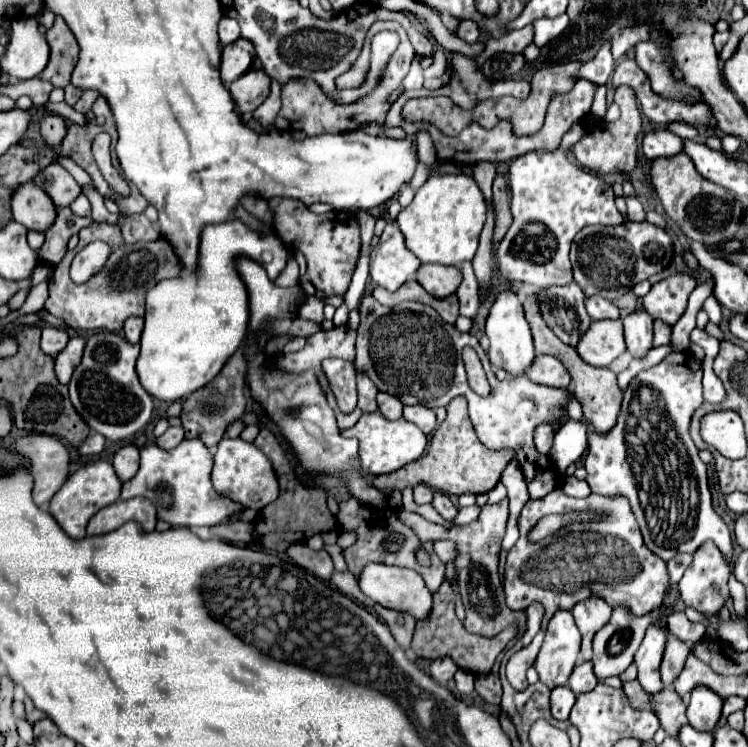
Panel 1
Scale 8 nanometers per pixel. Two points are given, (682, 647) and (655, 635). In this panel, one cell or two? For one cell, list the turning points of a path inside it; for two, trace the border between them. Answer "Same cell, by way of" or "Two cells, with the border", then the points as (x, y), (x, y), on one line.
Two cells, with the border (665, 687), (661, 679), (660, 668), (663, 660), (663, 655), (665, 652), (665, 647), (667, 646), (668, 630)

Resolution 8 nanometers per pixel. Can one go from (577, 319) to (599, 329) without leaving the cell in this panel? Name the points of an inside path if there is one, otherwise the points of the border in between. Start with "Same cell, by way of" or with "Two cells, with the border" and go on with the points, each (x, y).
Two cells, with the border (575, 347), (578, 345), (580, 338), (584, 335), (584, 332), (588, 330), (590, 324), (593, 321)

